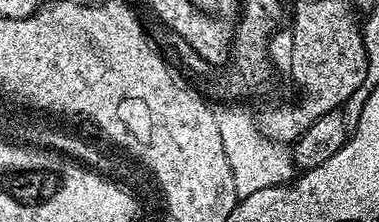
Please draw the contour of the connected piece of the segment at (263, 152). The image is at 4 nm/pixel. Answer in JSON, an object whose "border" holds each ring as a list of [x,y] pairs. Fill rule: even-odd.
{"border":[[[220,105],[215,108],[222,149],[226,149],[226,161],[230,161],[230,173],[234,173],[234,189],[240,199],[250,197],[250,193],[259,193],[262,189],[287,184],[294,175],[291,150],[285,144],[268,138],[260,130],[260,124],[254,115],[244,107],[246,106]]]}

